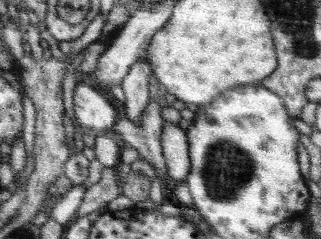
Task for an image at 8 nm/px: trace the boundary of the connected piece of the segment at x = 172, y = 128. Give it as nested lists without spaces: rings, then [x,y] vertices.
[[[167,123],[161,131],[161,146],[167,165],[167,175],[175,185],[185,181],[189,175],[191,157],[188,155],[189,139],[178,124]]]

